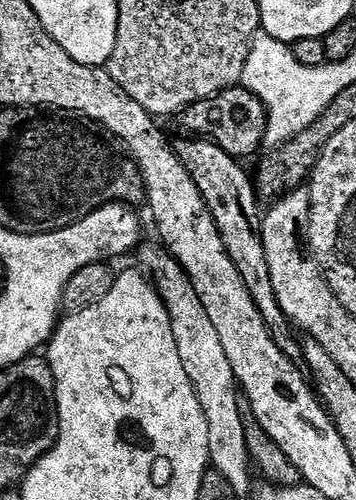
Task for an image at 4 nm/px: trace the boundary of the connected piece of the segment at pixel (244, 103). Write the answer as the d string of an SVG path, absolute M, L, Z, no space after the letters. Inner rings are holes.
M242 86L227 88L209 100L189 105L178 113L177 120L183 123L183 128L187 131L184 133L211 140L221 150L225 150L225 154L236 158L251 156L259 147L262 149L267 136L267 108L257 96Z

